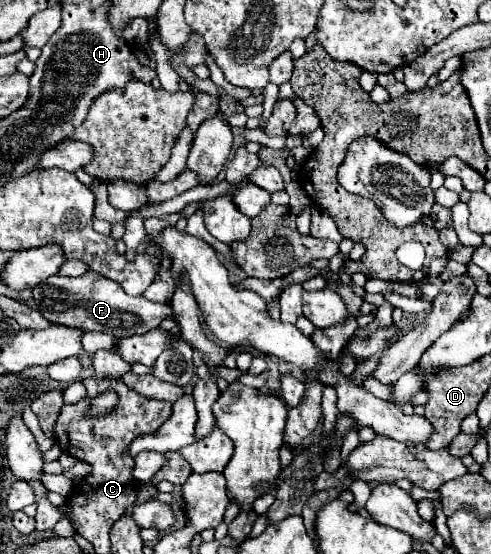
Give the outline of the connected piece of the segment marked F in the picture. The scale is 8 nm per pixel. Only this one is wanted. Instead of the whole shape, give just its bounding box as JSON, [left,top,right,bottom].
[33,271,173,337]

